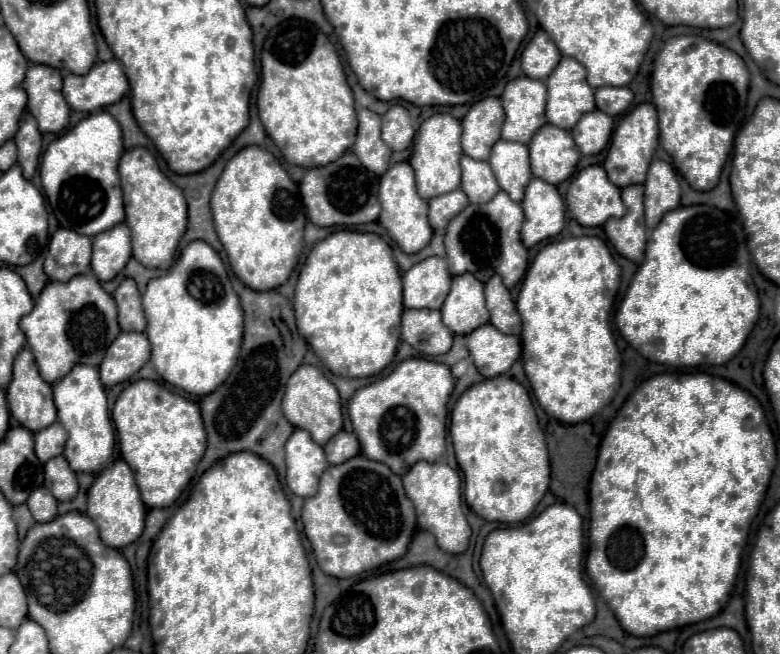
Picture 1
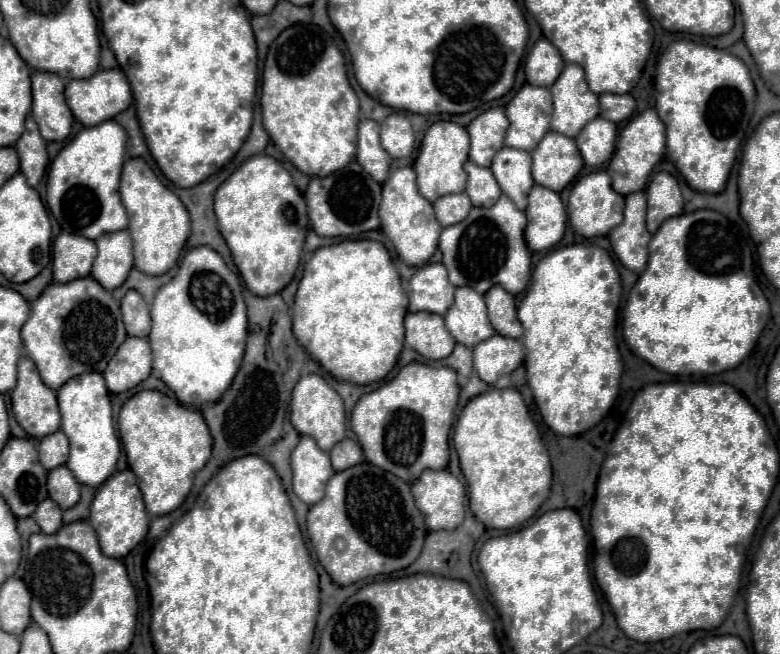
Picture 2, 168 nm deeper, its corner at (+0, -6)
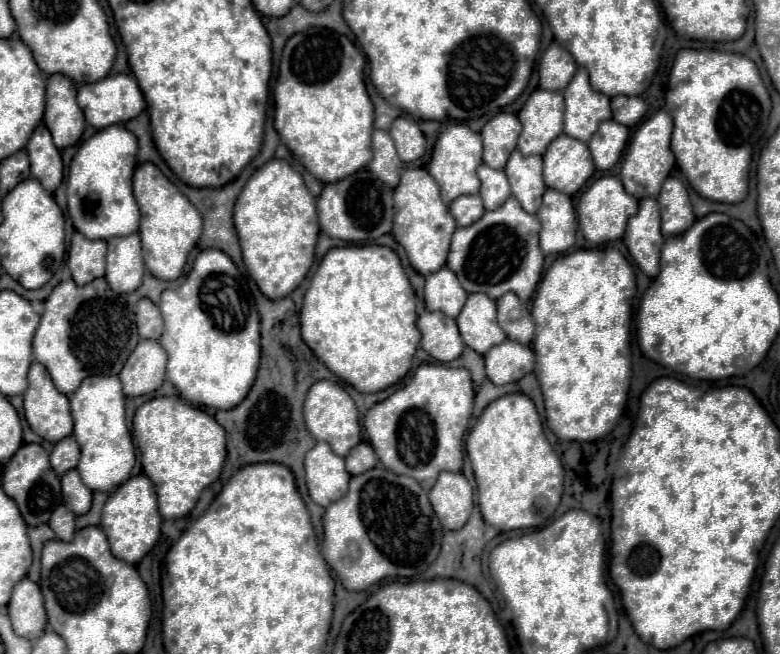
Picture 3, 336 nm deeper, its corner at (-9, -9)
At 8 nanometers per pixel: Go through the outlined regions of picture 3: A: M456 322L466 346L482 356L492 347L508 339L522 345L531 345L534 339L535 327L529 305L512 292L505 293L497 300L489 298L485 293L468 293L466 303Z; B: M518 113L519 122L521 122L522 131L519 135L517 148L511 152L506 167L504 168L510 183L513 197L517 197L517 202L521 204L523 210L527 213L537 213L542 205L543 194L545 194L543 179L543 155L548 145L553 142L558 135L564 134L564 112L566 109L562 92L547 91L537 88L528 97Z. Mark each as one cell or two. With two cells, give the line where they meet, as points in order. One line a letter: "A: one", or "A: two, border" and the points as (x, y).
A: two, border (496, 300), (496, 322), (508, 338)
B: two, border (515, 148), (523, 154), (540, 154), (542, 156)

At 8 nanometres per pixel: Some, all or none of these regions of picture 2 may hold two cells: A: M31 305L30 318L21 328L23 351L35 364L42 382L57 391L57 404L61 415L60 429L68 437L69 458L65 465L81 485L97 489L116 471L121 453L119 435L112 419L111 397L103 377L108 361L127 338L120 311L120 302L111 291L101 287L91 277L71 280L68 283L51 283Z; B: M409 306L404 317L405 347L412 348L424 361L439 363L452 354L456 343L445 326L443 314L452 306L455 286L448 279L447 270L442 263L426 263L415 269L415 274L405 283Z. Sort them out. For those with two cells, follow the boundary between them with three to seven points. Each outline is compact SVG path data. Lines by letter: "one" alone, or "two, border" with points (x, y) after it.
A: two, border (102, 373), (100, 371), (88, 371), (74, 375), (56, 390)
B: two, border (407, 311), (423, 310), (442, 315)

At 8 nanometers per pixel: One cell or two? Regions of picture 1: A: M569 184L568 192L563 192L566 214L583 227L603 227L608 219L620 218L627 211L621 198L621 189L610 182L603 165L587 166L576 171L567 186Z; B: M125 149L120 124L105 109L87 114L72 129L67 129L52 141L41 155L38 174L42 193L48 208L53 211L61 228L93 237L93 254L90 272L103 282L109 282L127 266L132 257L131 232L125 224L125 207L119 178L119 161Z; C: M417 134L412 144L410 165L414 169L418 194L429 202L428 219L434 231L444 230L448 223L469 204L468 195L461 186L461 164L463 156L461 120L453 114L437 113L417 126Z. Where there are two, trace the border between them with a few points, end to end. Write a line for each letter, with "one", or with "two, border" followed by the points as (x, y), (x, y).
A: one
B: two, border (124, 221), (117, 222), (93, 237)
C: two, border (458, 189), (441, 193), (430, 200)

